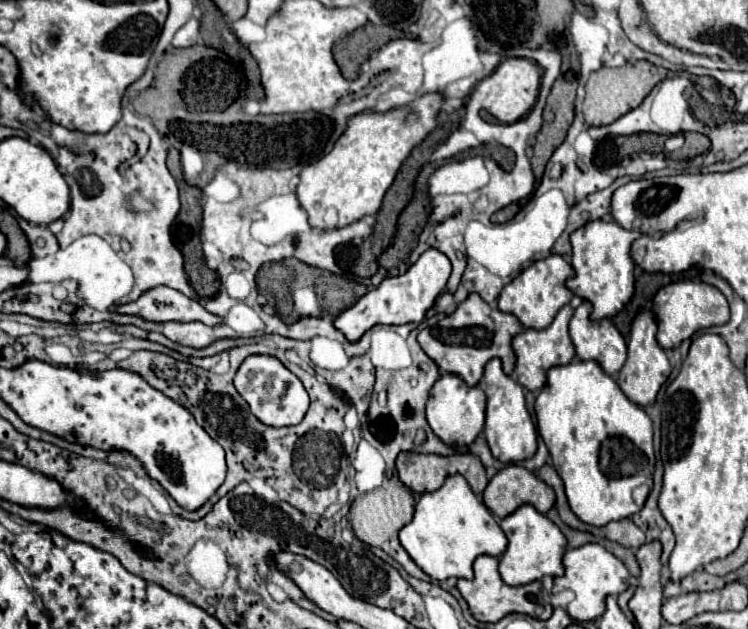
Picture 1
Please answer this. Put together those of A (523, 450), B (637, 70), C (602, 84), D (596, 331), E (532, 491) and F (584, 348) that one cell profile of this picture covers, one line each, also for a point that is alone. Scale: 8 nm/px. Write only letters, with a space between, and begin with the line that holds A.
A
B C
D F
E

